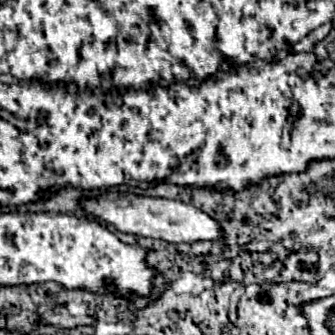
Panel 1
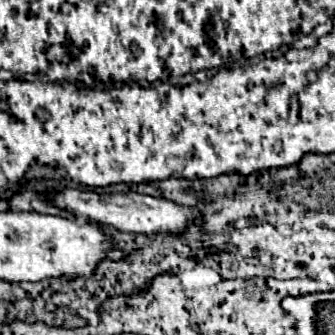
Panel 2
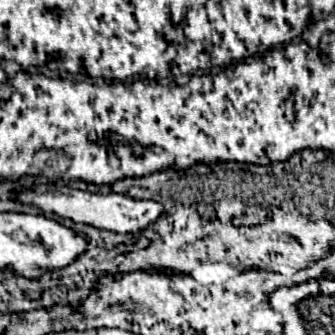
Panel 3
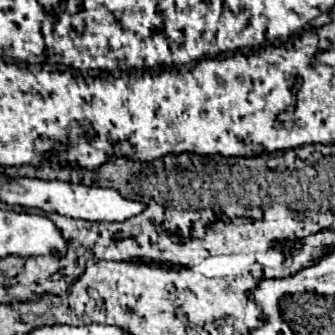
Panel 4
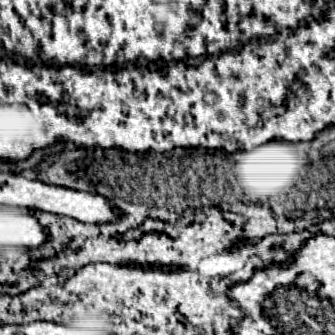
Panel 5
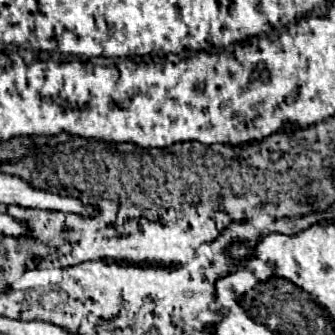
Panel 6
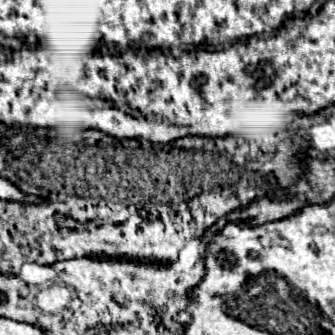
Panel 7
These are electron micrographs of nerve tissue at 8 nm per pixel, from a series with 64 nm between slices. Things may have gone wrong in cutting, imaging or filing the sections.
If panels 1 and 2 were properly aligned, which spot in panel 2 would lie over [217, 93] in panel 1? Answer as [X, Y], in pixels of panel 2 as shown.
[214, 94]

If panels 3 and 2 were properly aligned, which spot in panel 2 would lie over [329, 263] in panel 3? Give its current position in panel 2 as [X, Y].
[331, 263]

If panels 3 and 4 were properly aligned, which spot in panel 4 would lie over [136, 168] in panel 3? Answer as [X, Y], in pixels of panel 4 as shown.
[133, 166]

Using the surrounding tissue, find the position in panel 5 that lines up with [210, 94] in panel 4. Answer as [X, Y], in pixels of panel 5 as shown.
[213, 94]

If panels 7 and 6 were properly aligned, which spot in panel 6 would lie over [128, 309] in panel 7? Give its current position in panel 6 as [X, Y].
[125, 309]

